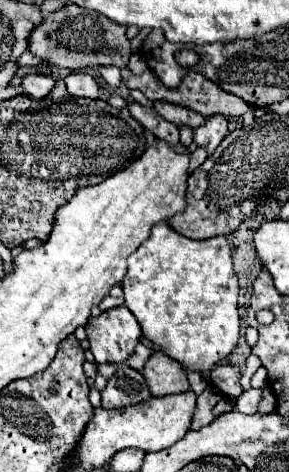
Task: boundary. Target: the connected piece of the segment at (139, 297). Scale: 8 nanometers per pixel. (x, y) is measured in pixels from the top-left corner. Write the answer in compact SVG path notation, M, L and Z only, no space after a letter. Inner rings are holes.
M166 222L156 224L148 240L128 256L128 272L122 280L122 290L128 310L136 316L142 334L154 344L154 350L180 362L190 372L202 374L212 370L238 344L238 278L232 270L232 256L226 236L190 240L174 234L174 230Z

